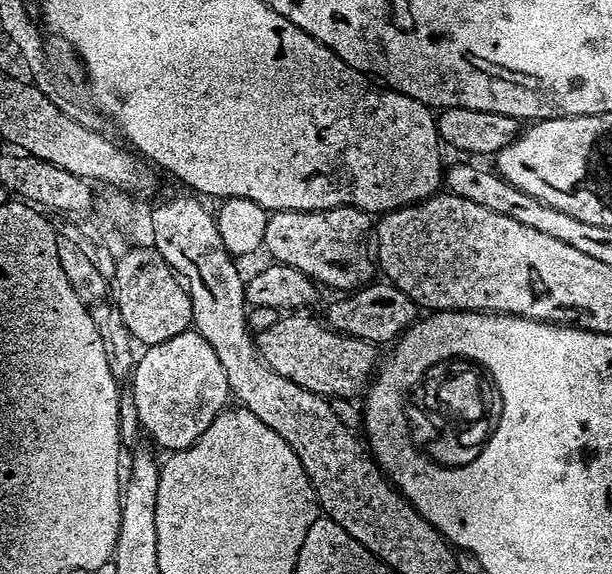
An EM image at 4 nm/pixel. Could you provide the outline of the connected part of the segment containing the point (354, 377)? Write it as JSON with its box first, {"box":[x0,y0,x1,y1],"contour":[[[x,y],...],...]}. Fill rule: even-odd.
{"box":[256,313,375,399],"contour":[[[305,313],[287,314],[290,314],[287,318],[264,327],[258,336],[256,334],[259,358],[280,376],[308,388],[313,394],[333,396],[335,399],[353,399],[354,393],[358,389],[361,391],[375,373],[375,347],[363,338],[334,329],[325,321],[305,318],[302,315]]]}

